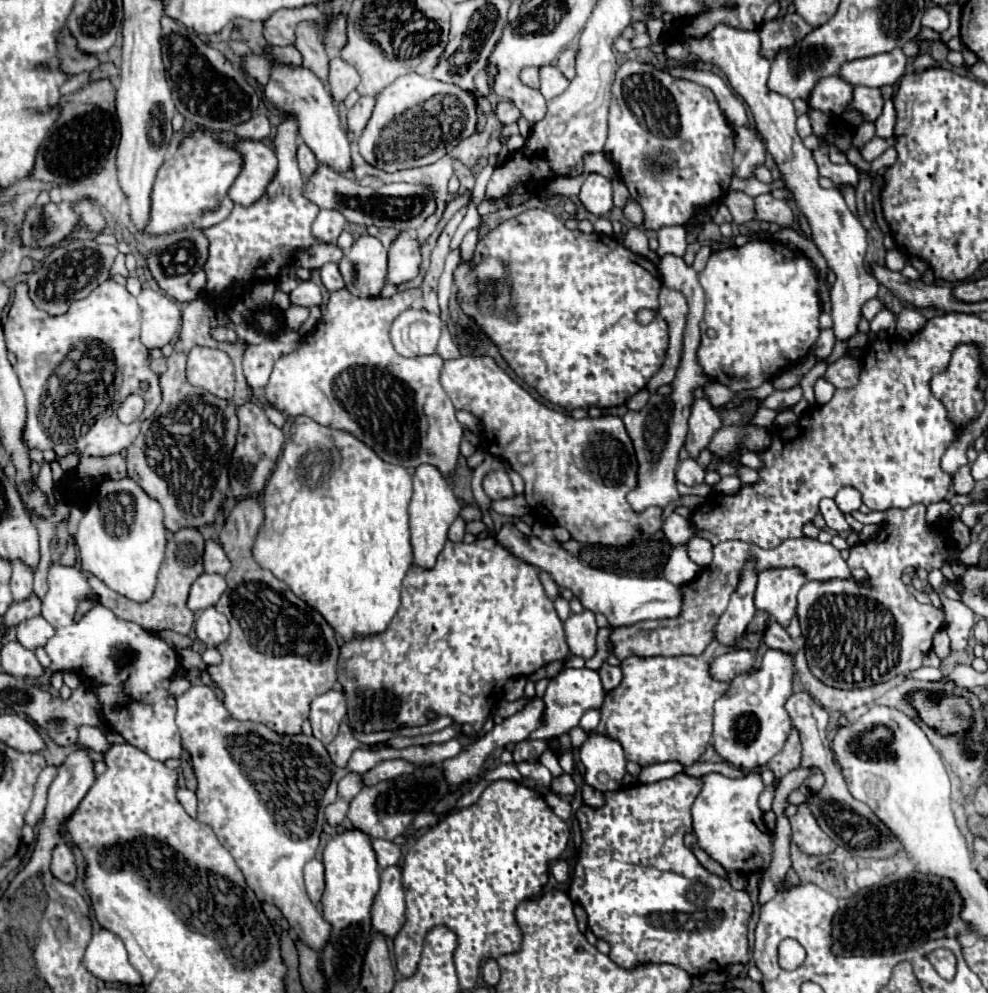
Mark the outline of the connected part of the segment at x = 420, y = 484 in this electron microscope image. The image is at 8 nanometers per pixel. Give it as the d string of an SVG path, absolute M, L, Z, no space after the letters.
M421 464L413 472L413 498L409 504L409 522L411 522L411 544L415 564L423 568L431 568L447 542L447 530L461 512L461 506L447 484L447 478L433 464Z

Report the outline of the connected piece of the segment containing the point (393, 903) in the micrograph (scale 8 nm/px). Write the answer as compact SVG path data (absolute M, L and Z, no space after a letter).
M397 864L381 870L379 892L371 906L373 930L393 938L405 922L405 892L401 886L401 868Z

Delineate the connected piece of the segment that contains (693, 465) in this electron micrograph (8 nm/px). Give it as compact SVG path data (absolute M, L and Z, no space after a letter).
M687 458L677 468L677 480L681 484L685 484L685 486L703 484L703 480L705 480L705 468L699 466L693 458Z

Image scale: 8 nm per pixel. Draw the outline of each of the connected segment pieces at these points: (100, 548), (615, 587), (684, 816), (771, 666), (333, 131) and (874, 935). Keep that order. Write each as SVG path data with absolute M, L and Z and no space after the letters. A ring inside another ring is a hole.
M131 478L101 482L75 534L81 570L95 574L111 590L137 602L153 596L157 570L165 556L165 542L161 504ZM109 516L113 522L109 522Z
M507 524L497 534L497 542L503 548L509 548L519 560L537 566L553 576L559 588L571 588L571 592L581 600L583 608L591 612L599 612L607 618L609 628L633 626L643 620L661 620L661 618L677 618L683 610L683 594L681 588L667 582L665 578L637 578L637 576L617 576L613 572L597 570L581 564L573 554L569 554L559 544L545 544L537 536L523 536L513 524Z
M677 774L655 784L637 784L607 792L603 808L581 806L577 812L583 844L571 878L569 896L587 910L589 928L597 938L611 944L609 956L623 968L635 968L639 962L667 962L683 968L691 976L703 976L711 970L721 972L731 964L749 962L747 922L753 912L749 894L731 888L725 878L705 870L683 844L683 836L693 830L691 806L699 790L699 778ZM677 872L695 872L695 878L685 878Z
M769 648L763 654L761 666L753 672L737 674L729 690L715 702L713 722L713 748L719 756L731 762L735 768L751 772L753 768L765 766L785 746L793 722L785 710L785 702L793 694L795 656Z
M273 62L271 80L265 84L265 100L285 116L293 116L297 120L299 136L313 150L319 162L331 166L337 172L345 172L351 168L351 146L345 130L341 128L333 98L309 68Z
M921 872L891 874L873 888L859 890L851 898L839 900L839 910L831 922L831 952L837 956L899 954L927 940L957 938L963 932L971 932L971 924L961 918L961 908L963 900L949 878Z

